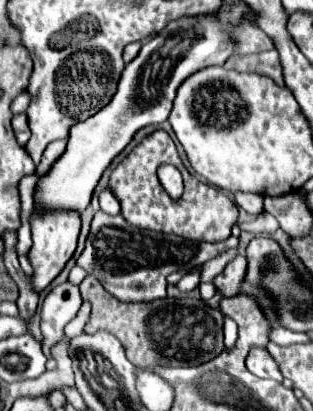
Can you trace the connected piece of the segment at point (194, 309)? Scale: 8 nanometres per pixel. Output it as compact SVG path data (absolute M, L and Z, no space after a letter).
M87 276L81 284L83 298L91 302L91 318L85 326L87 334L97 330L117 336L137 368L149 366L201 366L219 356L223 346L223 314L207 306L201 298L163 298L153 302L121 302L105 292L95 276Z

